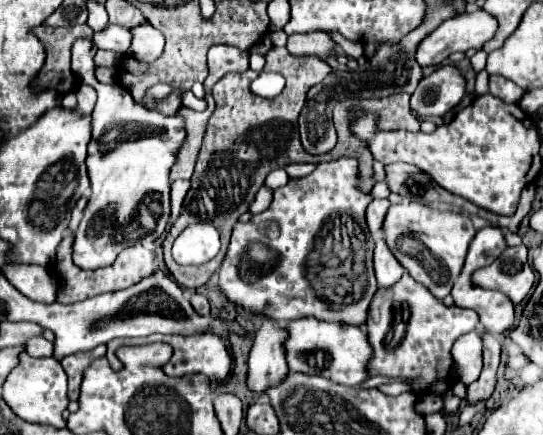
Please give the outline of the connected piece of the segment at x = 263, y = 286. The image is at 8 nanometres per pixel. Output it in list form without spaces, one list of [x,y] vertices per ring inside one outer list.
[[[341,157],[329,163],[319,163],[313,173],[289,179],[283,189],[273,193],[273,203],[247,223],[237,223],[231,235],[227,257],[217,275],[217,287],[229,301],[245,311],[263,313],[277,321],[293,321],[307,315],[323,321],[343,321],[363,325],[369,303],[377,291],[373,273],[373,237],[367,229],[365,209],[373,201],[357,185],[359,163],[353,157]]]

